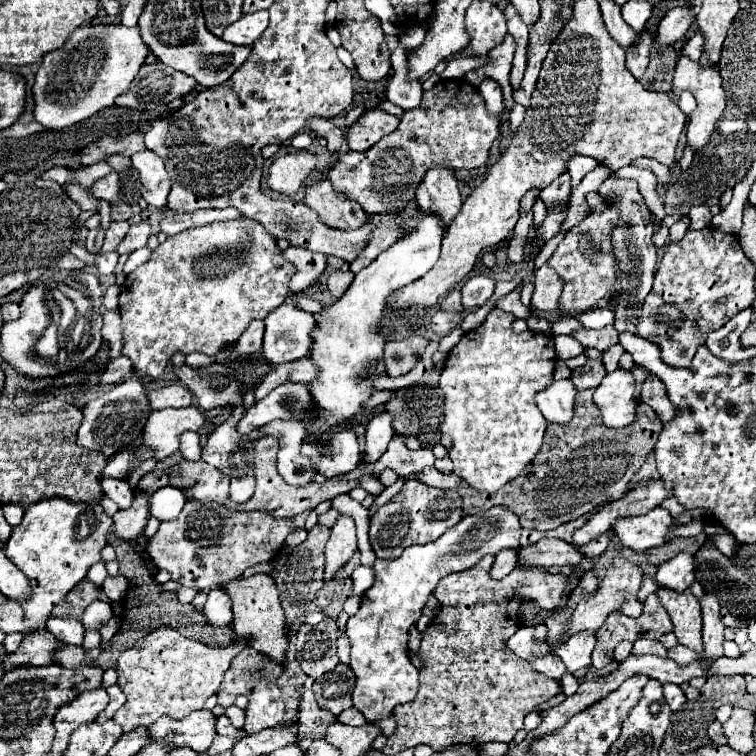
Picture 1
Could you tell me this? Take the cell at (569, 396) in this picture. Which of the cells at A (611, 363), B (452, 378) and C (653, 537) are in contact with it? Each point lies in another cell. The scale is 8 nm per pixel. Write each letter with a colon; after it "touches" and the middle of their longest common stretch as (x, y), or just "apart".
A: apart
B: touches (537, 405)
C: apart

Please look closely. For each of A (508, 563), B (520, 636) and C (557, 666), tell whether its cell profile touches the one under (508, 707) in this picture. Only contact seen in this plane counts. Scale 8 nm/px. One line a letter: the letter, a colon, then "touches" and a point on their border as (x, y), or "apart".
A: touches (497, 578)
B: touches (512, 650)
C: touches (542, 672)

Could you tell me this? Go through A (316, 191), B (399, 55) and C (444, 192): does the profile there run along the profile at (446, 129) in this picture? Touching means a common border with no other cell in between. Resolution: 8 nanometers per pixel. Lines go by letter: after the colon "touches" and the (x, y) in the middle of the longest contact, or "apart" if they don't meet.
A: touches (344, 196)
B: touches (416, 106)
C: touches (427, 171)

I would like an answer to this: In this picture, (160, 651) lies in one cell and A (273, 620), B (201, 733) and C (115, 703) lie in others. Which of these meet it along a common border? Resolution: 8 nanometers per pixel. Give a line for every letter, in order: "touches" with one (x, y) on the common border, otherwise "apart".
A: touches (245, 640)
B: touches (174, 718)
C: touches (124, 699)

